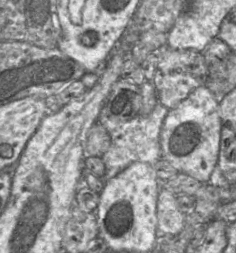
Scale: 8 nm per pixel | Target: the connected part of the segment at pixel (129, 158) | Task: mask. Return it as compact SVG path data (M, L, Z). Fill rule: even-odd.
M158 102L147 116L137 115L128 121L118 121L111 120L106 115L106 104L104 105L98 121L106 128L111 138L109 149L102 157L106 168L102 178L105 183L134 162L145 162L154 166L162 158L160 134L168 112L169 110Z

